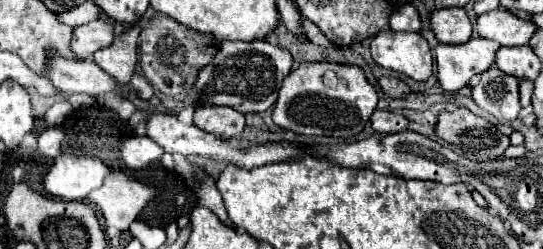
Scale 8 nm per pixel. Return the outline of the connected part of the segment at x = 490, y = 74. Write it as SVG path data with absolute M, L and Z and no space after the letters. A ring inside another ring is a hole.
M489 68L481 74L479 82L471 90L475 104L501 122L511 122L519 116L519 80L501 72L499 68Z

